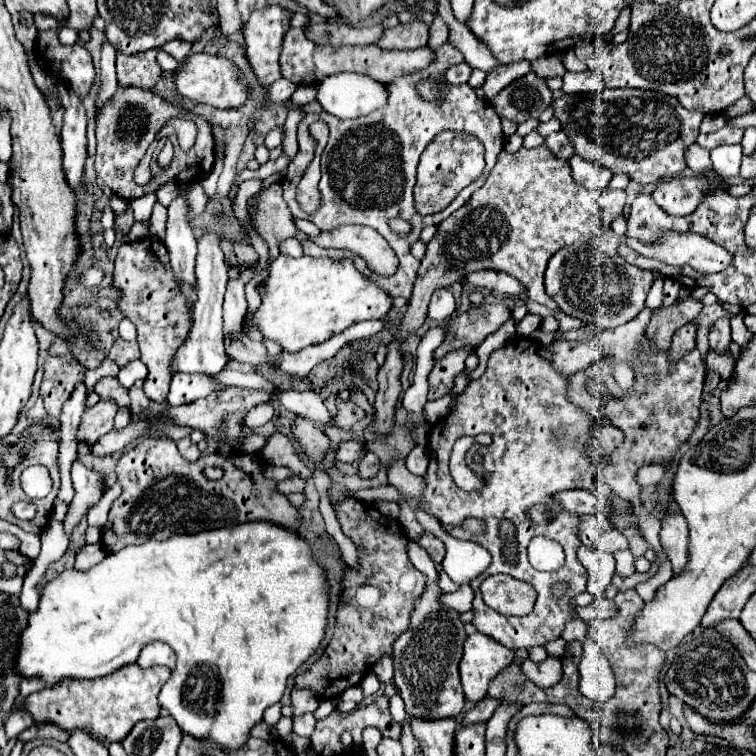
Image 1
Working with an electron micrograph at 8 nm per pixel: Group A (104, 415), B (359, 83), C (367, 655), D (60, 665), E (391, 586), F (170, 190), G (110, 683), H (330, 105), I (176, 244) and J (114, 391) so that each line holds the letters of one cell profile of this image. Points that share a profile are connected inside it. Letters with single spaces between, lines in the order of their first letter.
A
B H
C E
D
F
G
I
J

